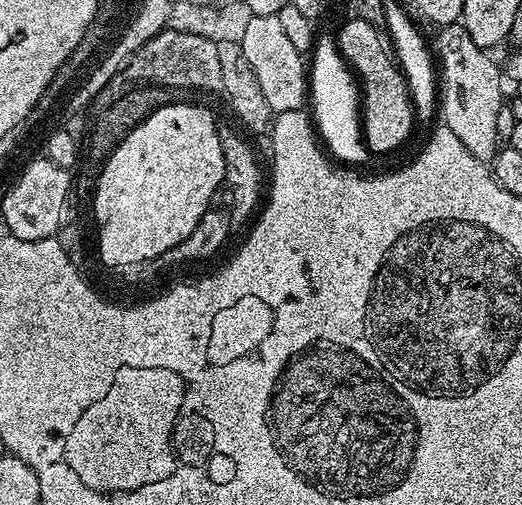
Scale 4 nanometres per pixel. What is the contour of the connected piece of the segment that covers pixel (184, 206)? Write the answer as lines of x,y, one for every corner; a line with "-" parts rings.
196,102
191,103
169,103
166,107
158,107
156,111
151,111
148,116
136,127
130,129
122,141
109,154
100,168
96,178
96,188
91,196
93,203
93,215
97,218
97,247
101,250
101,259
110,269
116,269
121,265
148,263
150,259
155,259
181,241
187,238
188,234
195,229
205,211
210,209
214,202
213,194
225,181
225,162
223,161
223,149
221,148
221,132
219,123
213,120
213,115
205,107
197,107

